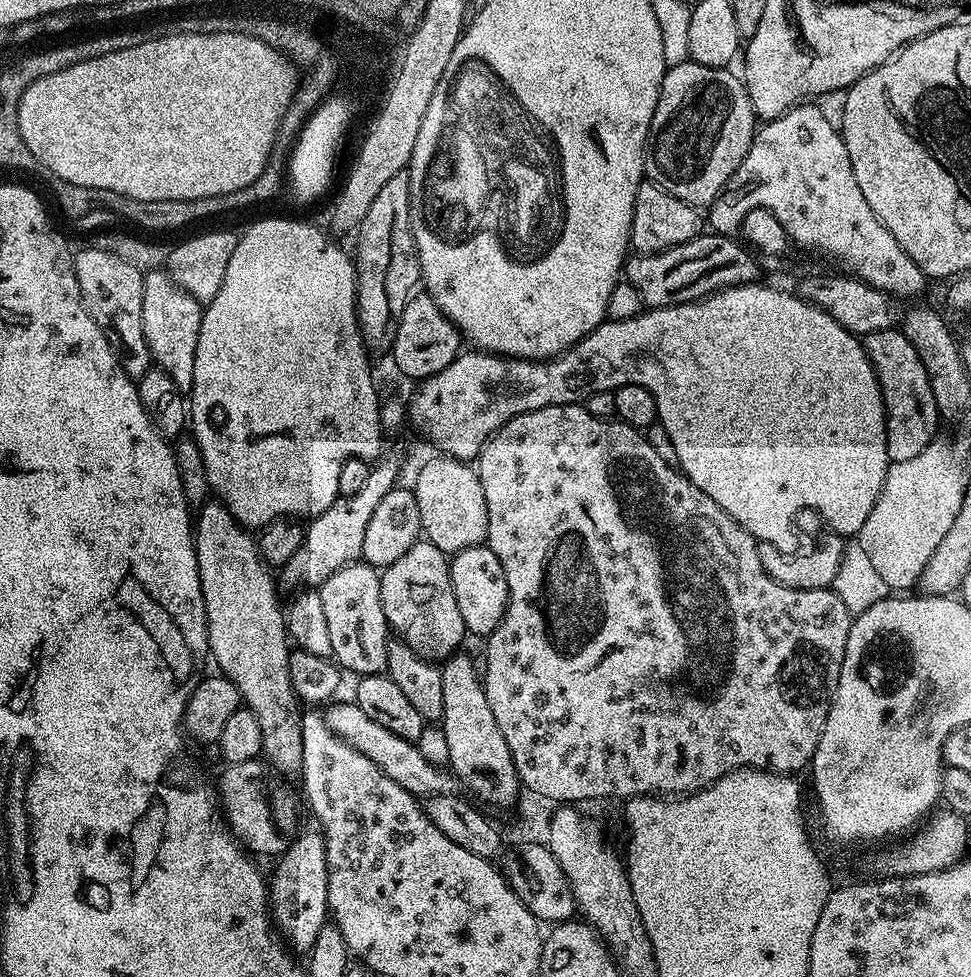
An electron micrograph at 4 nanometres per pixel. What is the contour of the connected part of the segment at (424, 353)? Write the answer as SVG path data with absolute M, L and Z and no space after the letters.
M427 293L413 295L399 319L395 340L390 349L397 368L404 374L423 378L444 369L461 351L462 334L448 316L445 316L440 307Z

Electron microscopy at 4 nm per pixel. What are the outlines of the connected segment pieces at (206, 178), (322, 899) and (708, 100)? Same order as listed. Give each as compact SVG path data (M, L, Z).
M211 30L208 33L178 33L176 36L158 38L156 41L144 41L141 45L130 46L128 49L114 50L113 53L106 53L105 56L95 56L86 62L78 62L74 66L66 66L66 70L58 70L54 74L46 74L35 80L27 90L20 95L20 102L16 105L16 129L19 132L23 147L28 147L28 152L44 168L53 172L56 180L64 180L74 186L90 186L98 190L110 190L114 194L122 194L126 198L134 198L142 202L166 202L167 200L197 200L198 198L214 198L225 196L231 192L241 192L246 186L250 186L263 173L267 164L268 156L271 154L272 143L275 140L276 130L280 126L280 119L283 112L295 94L298 81L298 68L287 55L276 48L270 47L266 42L256 39L255 36L244 30Z
M301 831L296 839L293 840L292 845L275 861L276 869L273 870L272 876L270 872L270 911L272 913L272 919L275 927L278 929L279 935L286 941L287 947L296 954L301 954L300 952L303 952L303 954L310 953L319 930L322 929L324 924L329 923L330 920L330 913L328 911L328 862L326 860L326 842L324 841L323 831L315 831L316 832Z
M691 62L673 64L662 78L658 106L650 122L644 157L647 179L661 184L682 202L711 206L734 170L742 166L757 131L756 112L737 73Z

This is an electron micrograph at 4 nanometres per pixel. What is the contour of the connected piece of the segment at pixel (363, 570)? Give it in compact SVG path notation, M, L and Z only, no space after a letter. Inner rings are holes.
M353 562L334 570L330 578L319 585L318 591L326 610L330 646L336 664L341 669L356 672L357 677L383 673L390 629L380 601L380 572L371 564Z

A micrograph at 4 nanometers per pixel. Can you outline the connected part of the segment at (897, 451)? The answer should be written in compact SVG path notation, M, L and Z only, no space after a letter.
M899 327L887 328L872 332L863 337L862 343L870 358L880 389L884 398L886 418L886 446L888 459L893 464L904 462L906 458L914 458L932 440L937 439L936 432L942 425L942 417L934 402L934 390L930 386L930 377L926 374L926 366L922 366L922 358L918 358L918 350L906 338Z

